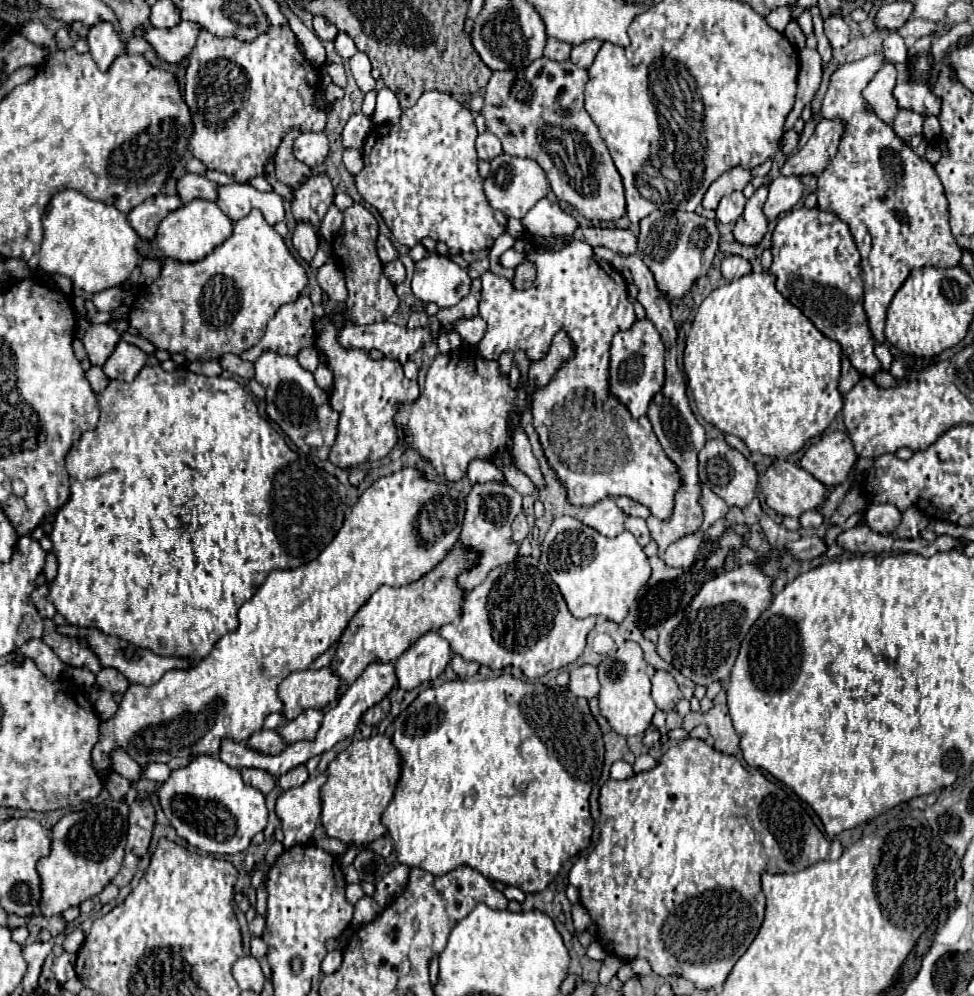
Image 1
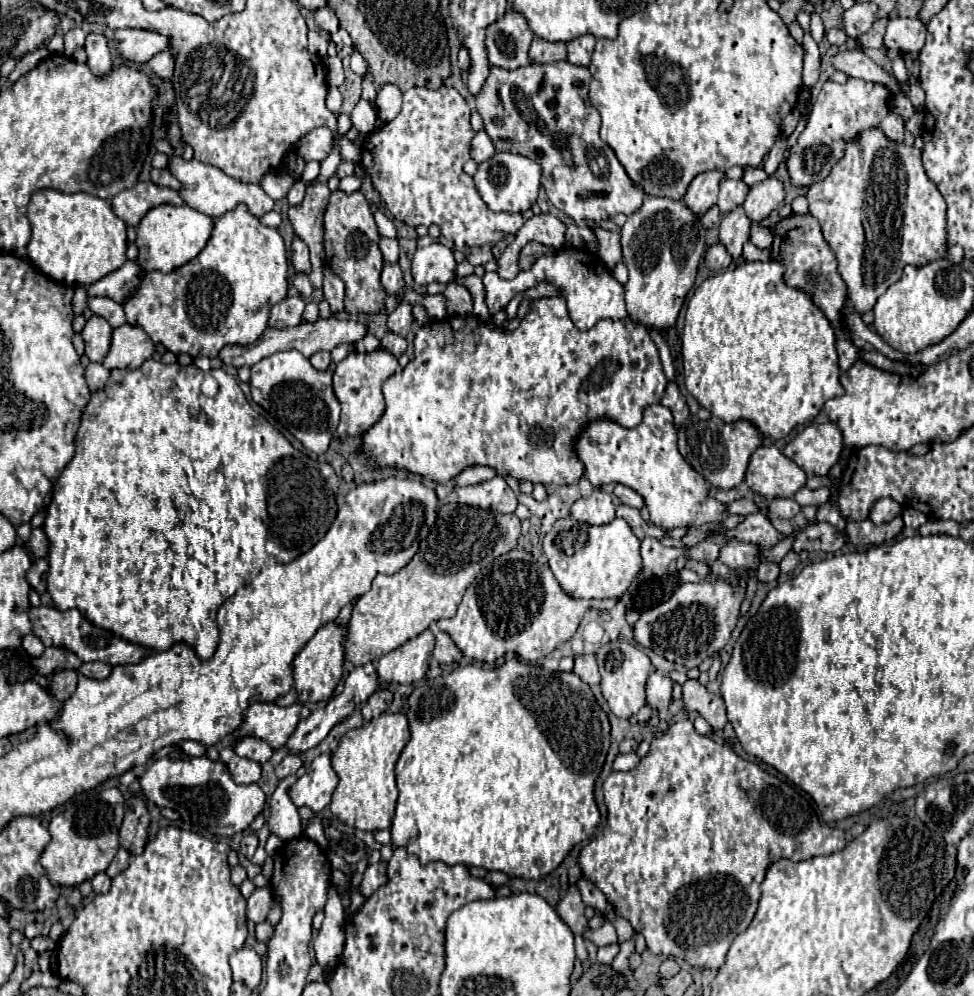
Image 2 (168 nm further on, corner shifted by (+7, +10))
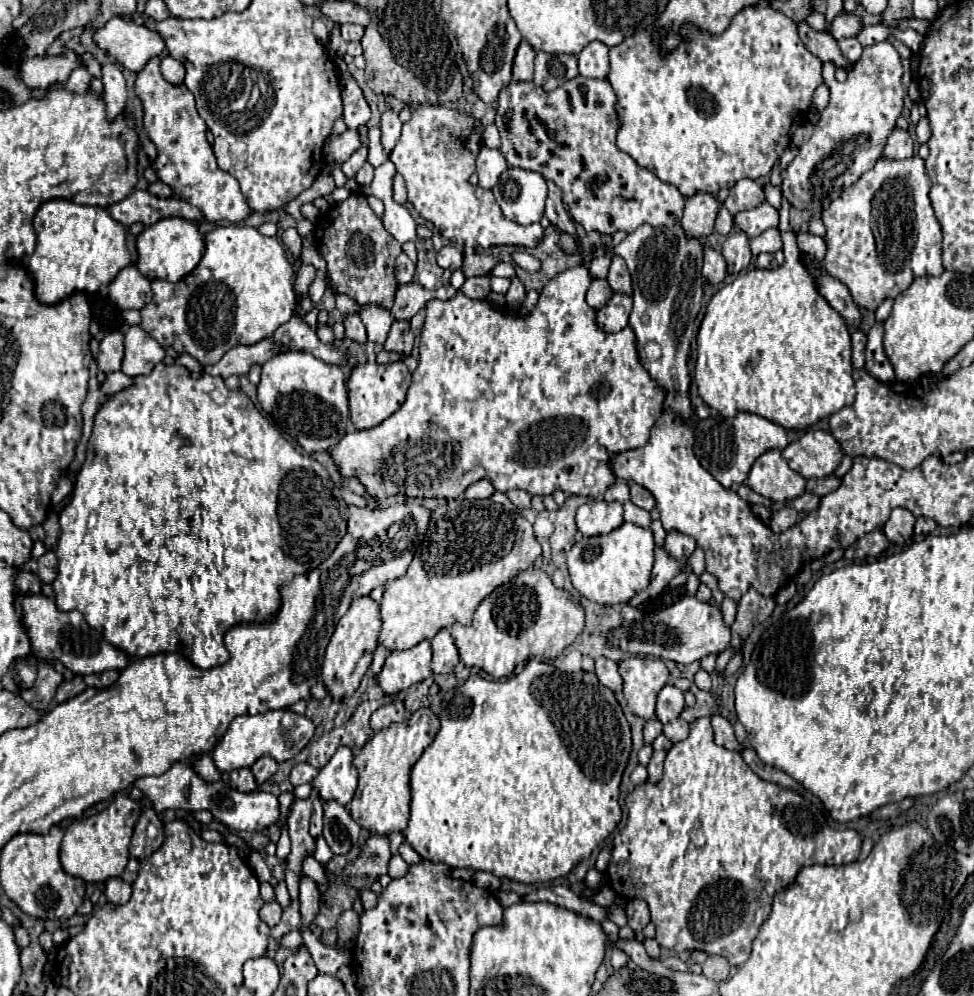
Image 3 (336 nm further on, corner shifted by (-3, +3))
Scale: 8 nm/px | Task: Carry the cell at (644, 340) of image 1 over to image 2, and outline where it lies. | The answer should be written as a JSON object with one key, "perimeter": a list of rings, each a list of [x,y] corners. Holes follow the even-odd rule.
{"perimeter":[[[542,297],[542,299],[532,301],[530,311],[522,319],[520,327],[514,329],[512,333],[504,331],[504,329],[500,331],[498,327],[490,327],[486,321],[478,321],[476,315],[450,315],[448,319],[432,321],[416,331],[414,359],[402,369],[400,375],[392,375],[384,383],[382,391],[384,391],[384,397],[388,399],[386,411],[378,419],[378,423],[374,423],[366,433],[362,433],[360,451],[366,453],[366,457],[368,457],[368,469],[378,469],[378,467],[380,469],[382,467],[404,469],[408,473],[430,479],[434,483],[448,483],[466,467],[488,465],[488,467],[496,469],[496,473],[500,477],[510,475],[518,481],[574,485],[584,475],[584,465],[582,465],[580,457],[576,457],[576,451],[572,449],[572,443],[580,435],[580,429],[584,429],[584,425],[588,425],[588,421],[596,421],[596,419],[610,419],[610,421],[616,421],[618,425],[624,425],[626,429],[636,427],[642,421],[642,411],[648,405],[658,403],[662,399],[666,385],[668,385],[668,381],[666,381],[664,371],[662,371],[658,349],[656,349],[654,341],[650,339],[650,333],[642,325],[636,325],[630,319],[620,319],[620,321],[604,319],[604,321],[596,323],[590,331],[580,331],[574,327],[572,319],[568,317],[564,297]]]}

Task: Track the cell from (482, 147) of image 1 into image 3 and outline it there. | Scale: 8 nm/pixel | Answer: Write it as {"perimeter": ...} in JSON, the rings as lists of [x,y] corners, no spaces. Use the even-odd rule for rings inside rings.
{"perimeter":[[[482,148],[480,154],[478,154],[478,162],[476,162],[476,174],[480,178],[480,186],[482,188],[492,188],[498,180],[498,176],[508,168],[508,162],[506,158],[502,156],[500,150],[494,150],[494,148]]]}

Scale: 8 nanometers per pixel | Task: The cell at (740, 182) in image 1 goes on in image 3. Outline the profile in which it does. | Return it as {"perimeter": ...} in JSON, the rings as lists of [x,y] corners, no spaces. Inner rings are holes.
{"perimeter":[[[698,192],[686,200],[686,208],[680,224],[682,228],[686,228],[688,236],[706,238],[714,230],[718,210],[720,210],[720,202],[714,194]]]}

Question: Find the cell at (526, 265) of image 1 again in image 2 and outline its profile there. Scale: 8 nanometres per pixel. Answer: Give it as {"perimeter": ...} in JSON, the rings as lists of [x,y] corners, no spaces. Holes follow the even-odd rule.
{"perimeter":[[[528,243],[528,245],[520,251],[520,269],[522,269],[522,271],[528,271],[540,257],[552,255],[552,253],[556,253],[556,249],[546,247],[546,245],[540,245],[540,243]]]}

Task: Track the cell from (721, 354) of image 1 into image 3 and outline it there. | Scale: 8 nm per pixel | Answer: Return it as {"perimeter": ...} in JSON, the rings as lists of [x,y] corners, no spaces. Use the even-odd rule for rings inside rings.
{"perimeter":[[[782,198],[780,233],[784,264],[776,270],[748,270],[712,296],[696,338],[698,358],[694,380],[702,400],[724,418],[734,418],[738,412],[750,412],[768,418],[786,430],[804,430],[818,420],[832,416],[840,408],[850,406],[856,388],[850,362],[850,332],[842,316],[838,316],[838,312],[834,312],[834,308],[818,294],[808,270],[800,262],[796,234],[788,226],[788,210],[790,204]]]}

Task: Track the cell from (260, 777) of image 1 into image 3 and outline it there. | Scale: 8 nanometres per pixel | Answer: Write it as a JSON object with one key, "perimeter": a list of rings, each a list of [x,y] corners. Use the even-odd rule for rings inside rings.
{"perimeter":[[[240,768],[240,770],[232,770],[230,772],[230,784],[240,790],[240,792],[252,792],[256,790],[256,778],[252,774],[250,768]]]}

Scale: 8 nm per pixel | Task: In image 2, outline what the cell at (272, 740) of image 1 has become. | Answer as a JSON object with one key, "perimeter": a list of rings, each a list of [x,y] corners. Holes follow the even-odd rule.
{"perimeter":[[[242,737],[242,739],[236,739],[234,741],[234,751],[236,755],[240,757],[246,757],[246,759],[252,759],[260,765],[264,765],[266,761],[270,761],[272,757],[272,749],[266,741],[262,739],[256,739],[256,737]]]}

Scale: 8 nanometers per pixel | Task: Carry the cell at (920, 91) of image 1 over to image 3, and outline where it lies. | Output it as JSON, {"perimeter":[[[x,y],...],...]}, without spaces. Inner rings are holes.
{"perimeter":[[[806,22],[798,24],[798,34],[800,34],[800,40],[806,44],[806,48],[822,62],[832,62],[836,68],[842,68],[846,72],[850,72],[850,68],[854,66],[854,62],[850,62],[840,54],[840,46],[830,34],[814,32]]]}

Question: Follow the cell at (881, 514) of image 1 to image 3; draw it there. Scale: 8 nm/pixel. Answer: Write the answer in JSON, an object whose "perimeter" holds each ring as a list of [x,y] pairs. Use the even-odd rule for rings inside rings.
{"perimeter":[[[894,508],[888,522],[884,524],[884,534],[892,544],[904,546],[912,538],[916,518],[906,508]]]}

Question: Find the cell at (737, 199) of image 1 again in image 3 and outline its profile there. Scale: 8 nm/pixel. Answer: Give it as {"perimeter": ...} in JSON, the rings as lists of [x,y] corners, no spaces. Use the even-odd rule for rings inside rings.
{"perimeter":[[[744,178],[734,184],[734,188],[730,190],[730,196],[724,200],[724,208],[734,216],[742,210],[756,208],[762,200],[764,200],[762,188],[754,180]]]}

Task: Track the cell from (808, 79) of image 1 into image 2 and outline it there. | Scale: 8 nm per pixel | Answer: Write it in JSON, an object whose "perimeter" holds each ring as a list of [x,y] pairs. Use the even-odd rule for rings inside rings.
{"perimeter":[[[814,13],[814,15],[812,15],[810,33],[812,33],[812,37],[814,37],[814,41],[816,41],[816,43],[820,43],[820,41],[822,41],[822,37],[824,37],[824,27],[822,27],[822,19],[820,19],[820,15],[818,15],[818,13]]]}

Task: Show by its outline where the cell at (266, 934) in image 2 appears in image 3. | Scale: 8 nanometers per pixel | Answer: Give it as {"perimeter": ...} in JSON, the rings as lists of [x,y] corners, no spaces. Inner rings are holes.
{"perimeter":[[[290,930],[290,932],[286,932],[284,936],[282,936],[282,940],[280,940],[280,946],[284,946],[284,948],[298,948],[302,944],[302,936],[300,936],[300,930]]]}

